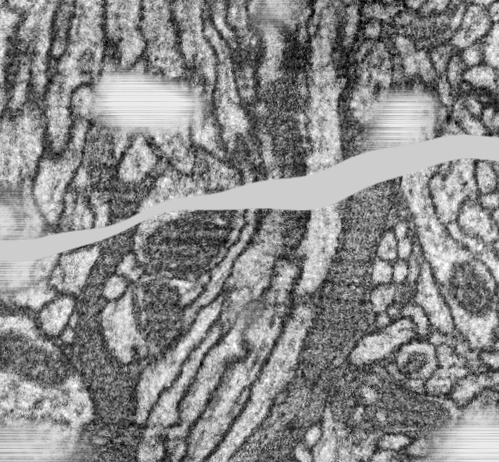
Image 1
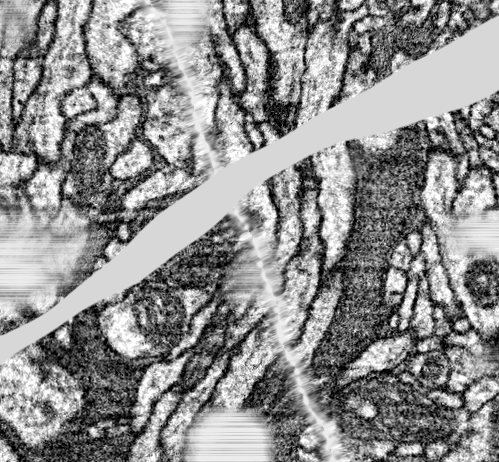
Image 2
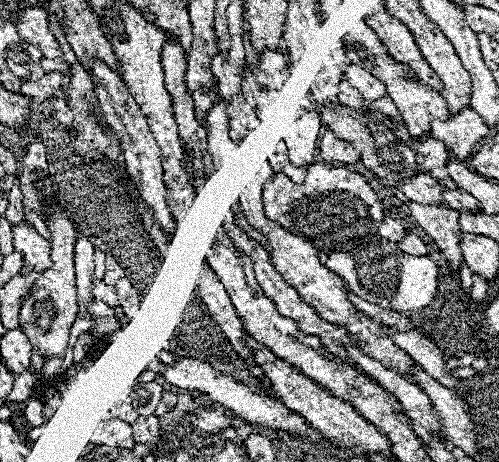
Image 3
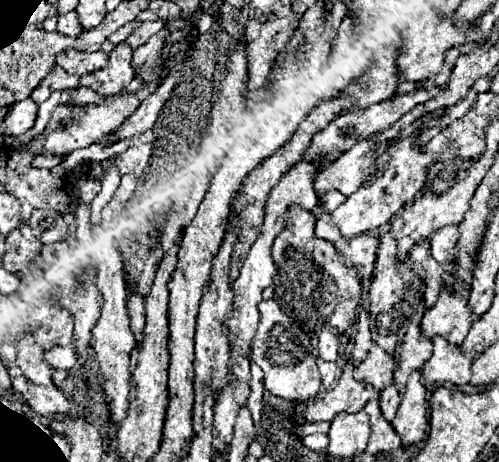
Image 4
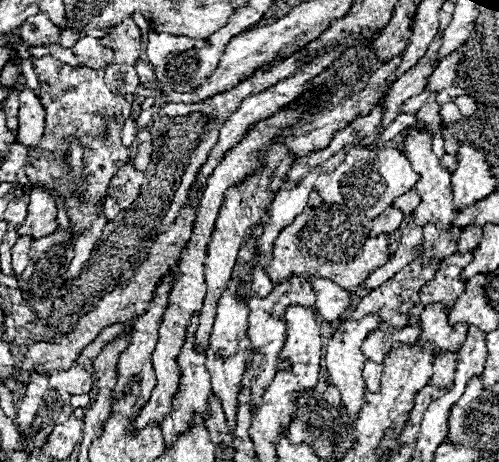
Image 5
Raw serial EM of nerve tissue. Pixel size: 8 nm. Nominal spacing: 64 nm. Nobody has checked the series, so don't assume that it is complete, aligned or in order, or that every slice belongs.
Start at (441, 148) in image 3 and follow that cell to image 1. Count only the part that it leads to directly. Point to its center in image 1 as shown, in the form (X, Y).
(53, 176)

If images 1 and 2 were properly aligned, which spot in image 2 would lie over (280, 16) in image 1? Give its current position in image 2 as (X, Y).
(280, 38)

